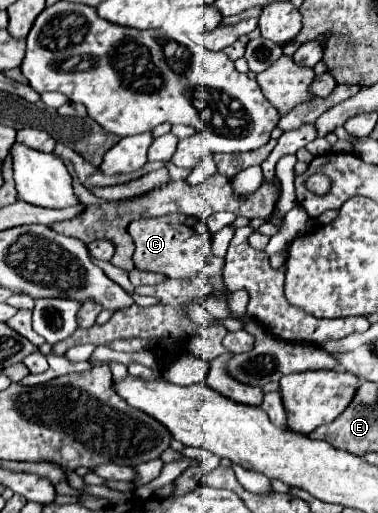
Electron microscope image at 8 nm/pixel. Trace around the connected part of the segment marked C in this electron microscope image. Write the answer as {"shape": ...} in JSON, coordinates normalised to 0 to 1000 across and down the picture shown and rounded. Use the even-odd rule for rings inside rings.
{"shape":[[[458,415],[410,427],[373,427],[341,439],[341,458],[357,470],[352,513],[368,528],[415,528],[452,544],[511,544],[537,536],[537,544],[558,544],[569,556],[569,575],[585,583],[606,583],[611,567],[590,556],[590,517],[585,501],[558,493],[558,454],[548,442],[532,442],[516,423]]]}

